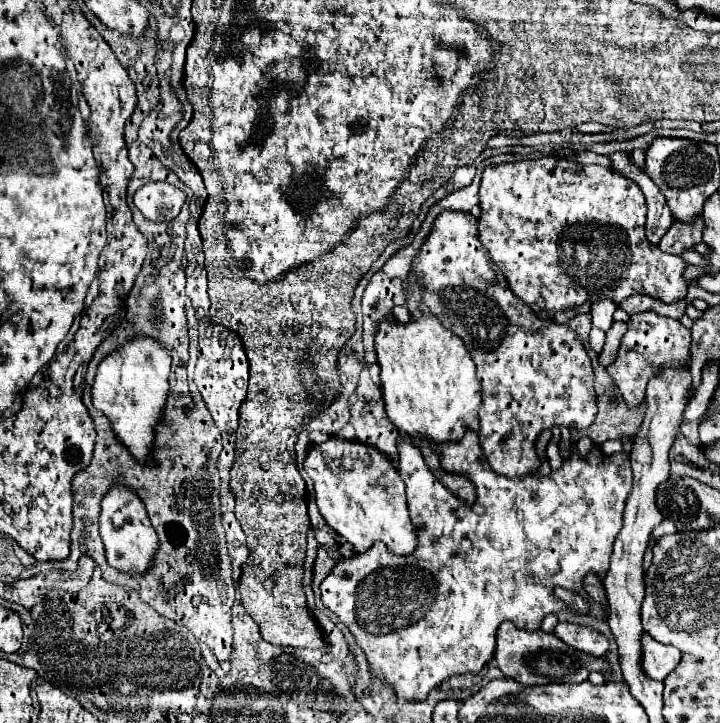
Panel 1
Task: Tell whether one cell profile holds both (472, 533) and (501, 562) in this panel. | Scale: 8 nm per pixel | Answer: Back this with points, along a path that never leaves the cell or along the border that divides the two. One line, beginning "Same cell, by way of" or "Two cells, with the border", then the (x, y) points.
Same cell, by way of (485, 545)

